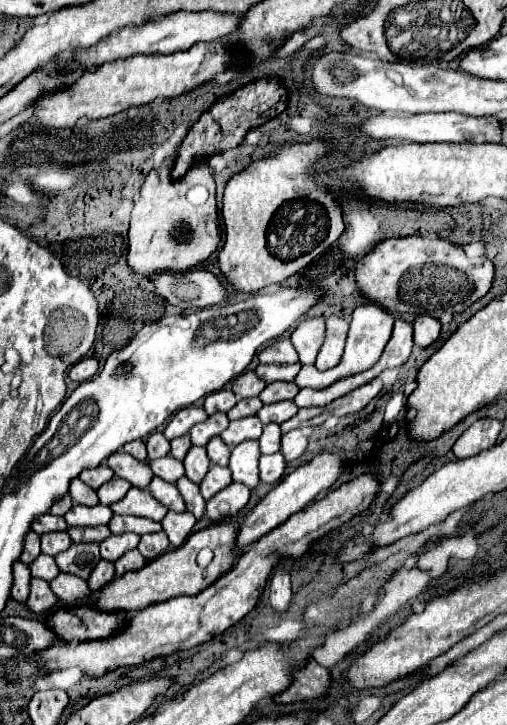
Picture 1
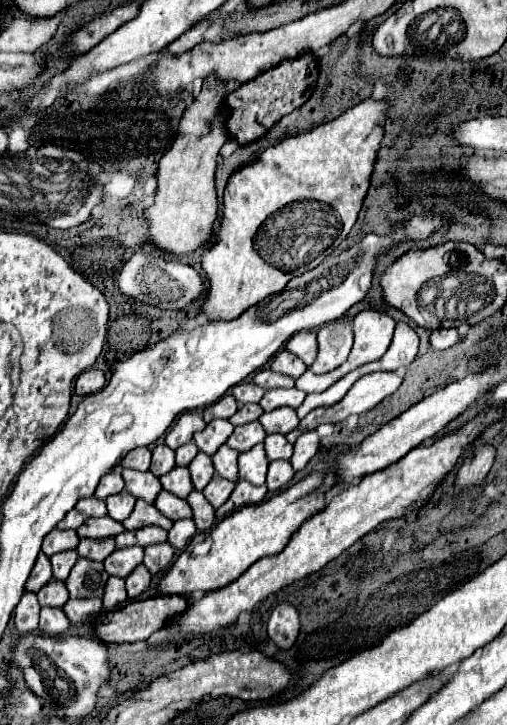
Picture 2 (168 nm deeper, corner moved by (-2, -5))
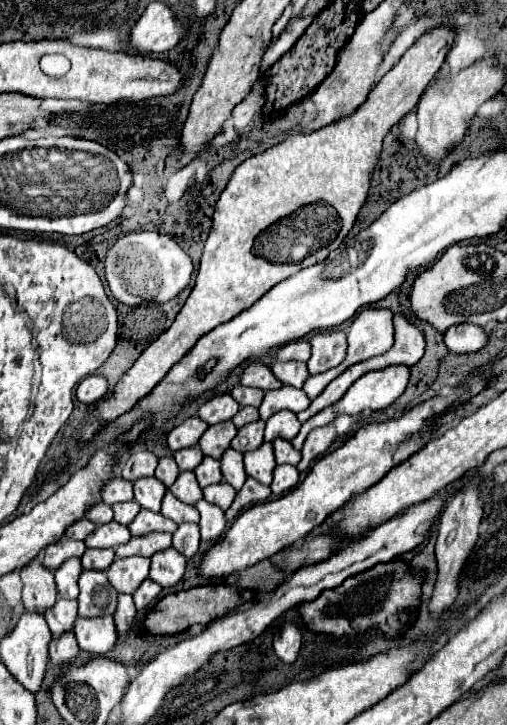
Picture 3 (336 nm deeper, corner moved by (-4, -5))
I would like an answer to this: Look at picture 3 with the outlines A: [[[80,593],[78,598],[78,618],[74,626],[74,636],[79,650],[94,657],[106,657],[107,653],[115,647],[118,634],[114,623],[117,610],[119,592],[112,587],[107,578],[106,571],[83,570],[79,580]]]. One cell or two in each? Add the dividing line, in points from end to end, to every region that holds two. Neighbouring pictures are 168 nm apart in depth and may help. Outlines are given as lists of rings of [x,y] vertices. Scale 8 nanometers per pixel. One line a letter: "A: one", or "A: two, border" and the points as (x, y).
A: two, border (78, 616), (90, 618), (110, 615), (113, 617)

